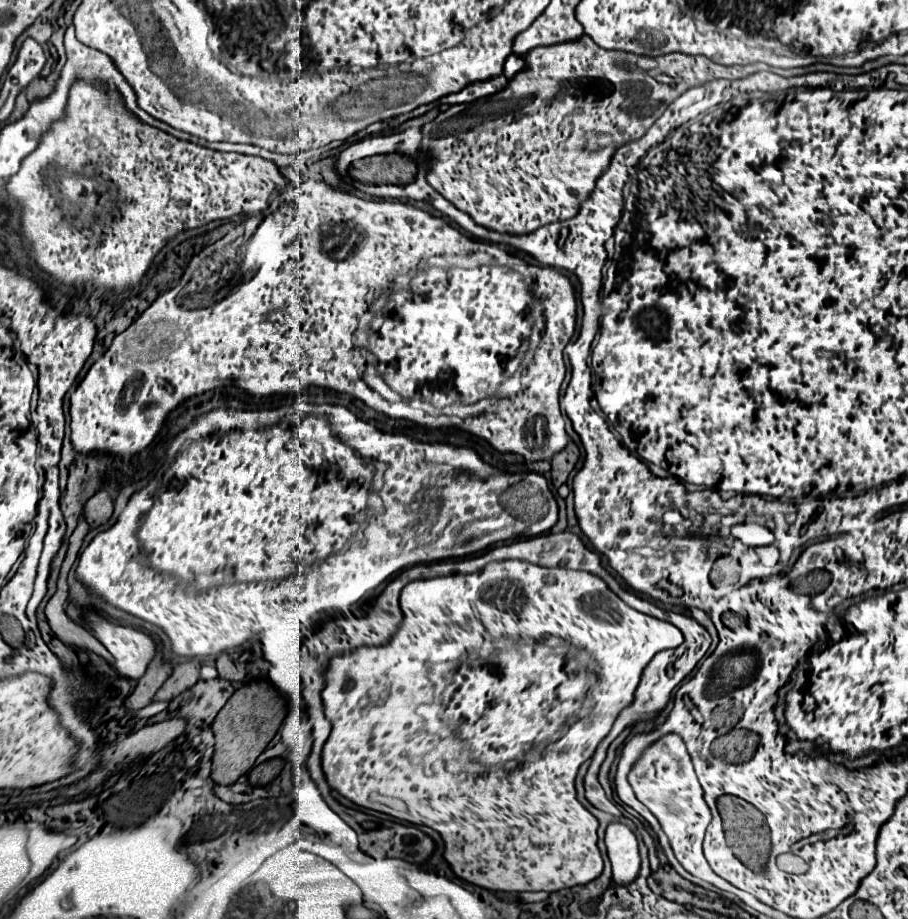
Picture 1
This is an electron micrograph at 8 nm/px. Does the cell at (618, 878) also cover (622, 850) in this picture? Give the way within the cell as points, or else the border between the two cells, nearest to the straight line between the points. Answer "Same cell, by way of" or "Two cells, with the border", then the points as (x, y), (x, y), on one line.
Same cell, by way of (621, 864)

